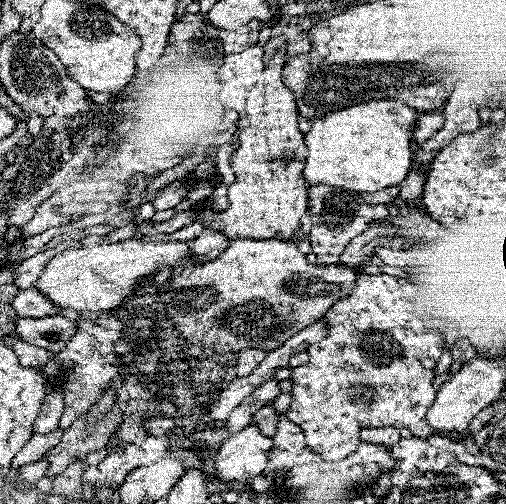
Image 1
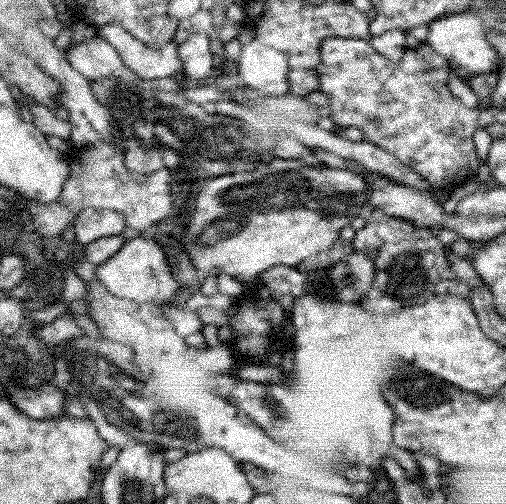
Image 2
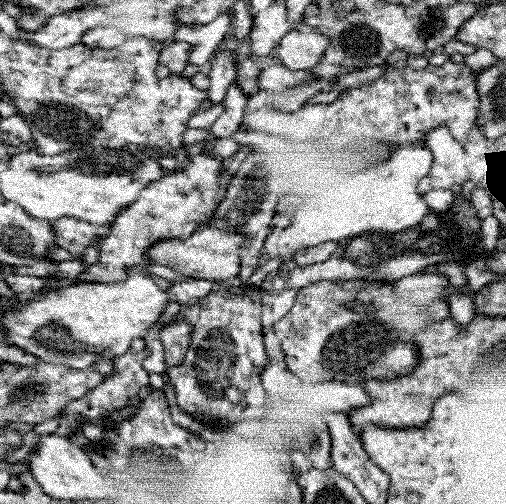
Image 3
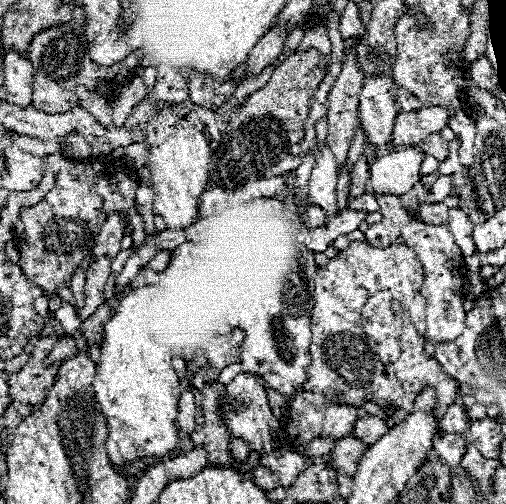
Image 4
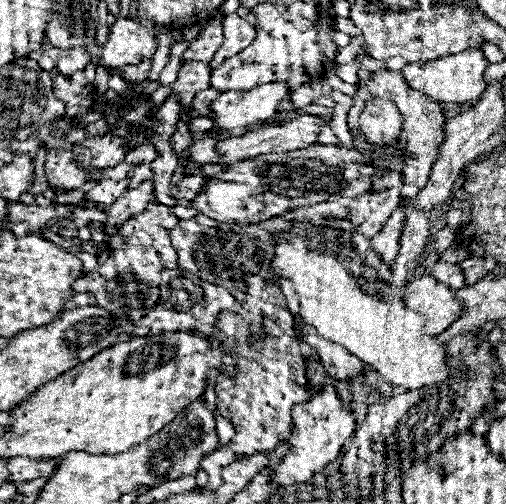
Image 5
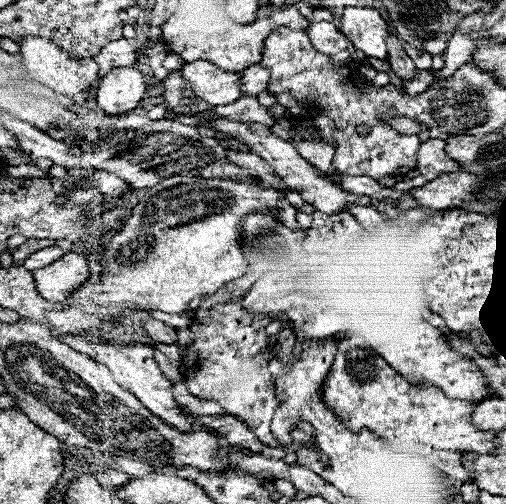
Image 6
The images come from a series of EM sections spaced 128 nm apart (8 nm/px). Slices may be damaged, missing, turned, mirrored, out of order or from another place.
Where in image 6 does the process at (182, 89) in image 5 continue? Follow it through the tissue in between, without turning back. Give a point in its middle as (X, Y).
(471, 104)

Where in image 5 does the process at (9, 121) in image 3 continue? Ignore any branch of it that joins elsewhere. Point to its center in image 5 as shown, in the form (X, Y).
(16, 178)

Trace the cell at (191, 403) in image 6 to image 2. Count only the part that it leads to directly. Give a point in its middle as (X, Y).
(219, 361)

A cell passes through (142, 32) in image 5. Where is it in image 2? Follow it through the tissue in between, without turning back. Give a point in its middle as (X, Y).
(462, 38)

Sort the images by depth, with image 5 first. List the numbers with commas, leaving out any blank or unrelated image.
5, 6, 2, 1, 4, 3

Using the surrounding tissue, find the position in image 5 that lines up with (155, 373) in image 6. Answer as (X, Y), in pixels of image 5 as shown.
(336, 400)

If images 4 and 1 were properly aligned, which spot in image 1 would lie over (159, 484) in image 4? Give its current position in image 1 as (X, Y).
(429, 152)

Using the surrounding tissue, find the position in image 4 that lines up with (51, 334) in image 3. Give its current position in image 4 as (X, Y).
(128, 392)

